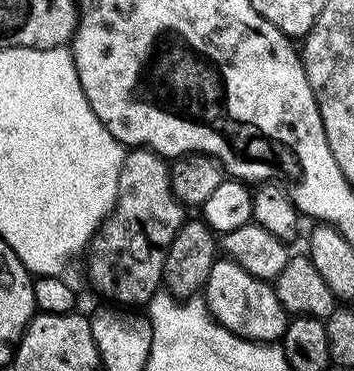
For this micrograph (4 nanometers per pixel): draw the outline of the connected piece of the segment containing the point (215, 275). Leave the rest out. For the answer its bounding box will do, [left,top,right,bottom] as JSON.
[203,255,291,343]

